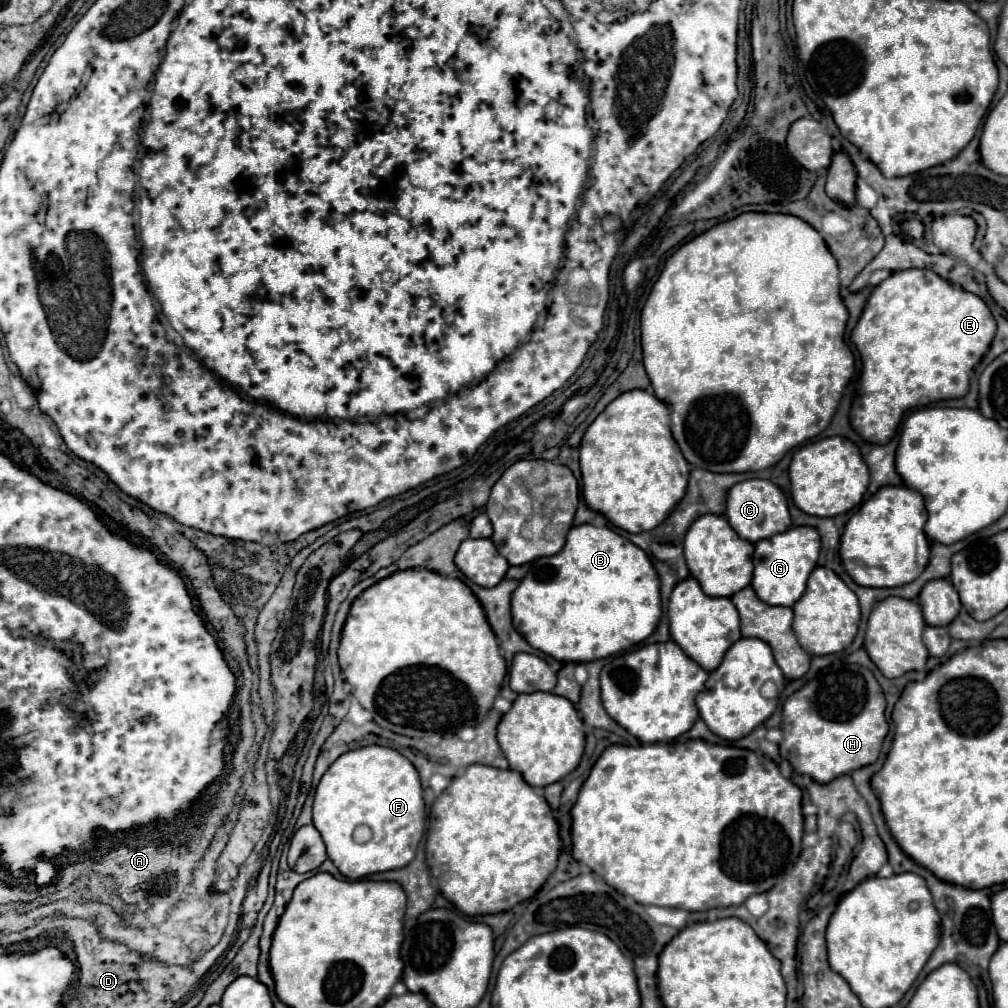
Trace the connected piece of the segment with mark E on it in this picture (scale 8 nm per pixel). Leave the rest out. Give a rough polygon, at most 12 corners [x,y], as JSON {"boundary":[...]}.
{"boundary":[[931,269],[891,273],[849,337],[851,427],[967,395],[997,323]]}

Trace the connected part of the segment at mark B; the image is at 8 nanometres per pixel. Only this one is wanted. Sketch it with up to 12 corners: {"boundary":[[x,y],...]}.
{"boundary":[[609,527],[531,563],[513,627],[561,663],[643,643],[659,577]]}

